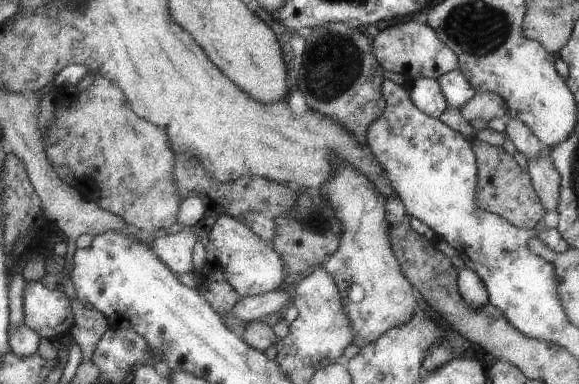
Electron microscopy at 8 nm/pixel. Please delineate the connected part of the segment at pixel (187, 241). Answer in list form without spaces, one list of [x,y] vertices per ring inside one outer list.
[[[176,227],[167,235],[150,239],[151,252],[155,254],[173,273],[192,272],[192,250],[196,242],[191,227]]]

